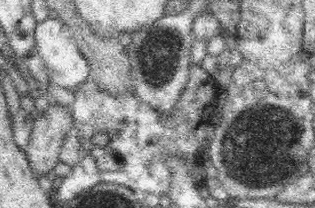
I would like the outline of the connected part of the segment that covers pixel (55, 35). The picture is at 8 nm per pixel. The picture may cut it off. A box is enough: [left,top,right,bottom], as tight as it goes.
[34,17,90,91]

